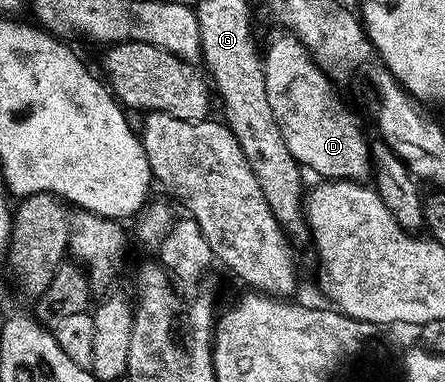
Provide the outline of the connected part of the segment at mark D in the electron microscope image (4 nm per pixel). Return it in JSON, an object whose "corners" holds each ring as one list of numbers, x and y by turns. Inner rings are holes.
{"corners":[[294,35,276,37,263,50,266,99,274,111,274,123,290,147,290,155,305,170,313,169,324,179,360,181,372,168,370,141,364,138,356,117,336,94,337,86,316,66,308,48]]}

